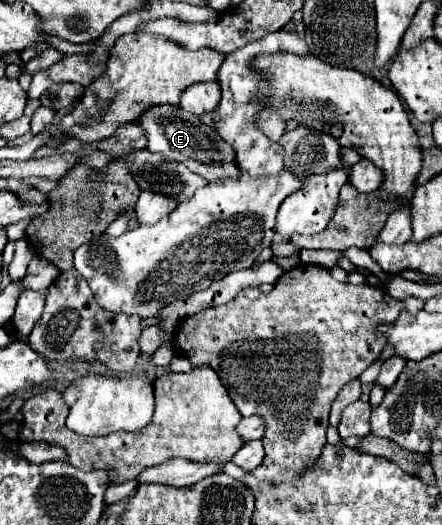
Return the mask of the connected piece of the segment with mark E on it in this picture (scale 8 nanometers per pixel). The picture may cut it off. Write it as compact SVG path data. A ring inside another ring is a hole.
M170 104L152 106L140 116L138 124L146 130L148 136L146 148L150 152L160 152L168 160L190 166L192 172L204 176L208 182L218 182L220 178L238 178L240 170L238 164L234 162L232 146L222 138L218 138L218 134L214 134L214 128L202 124L198 116L182 110L180 106L170 106Z

